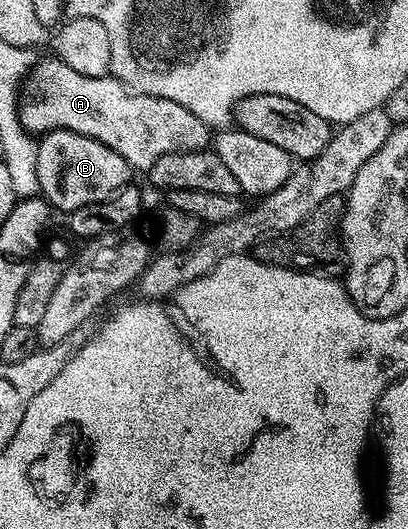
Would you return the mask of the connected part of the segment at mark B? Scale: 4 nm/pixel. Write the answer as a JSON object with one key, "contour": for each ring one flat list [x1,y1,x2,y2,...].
{"contour":[[48,131,37,140,37,145,36,177,41,198,45,199,51,208,58,210,59,207,63,213,111,199,131,182,132,169,128,165,128,161,124,161,124,157,120,157,120,153,116,153,116,149,108,149,108,145,104,145,92,137,84,137,75,131]]}

